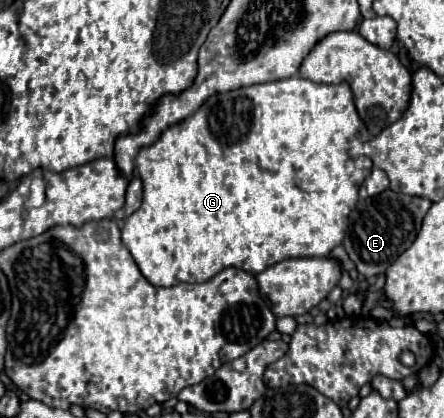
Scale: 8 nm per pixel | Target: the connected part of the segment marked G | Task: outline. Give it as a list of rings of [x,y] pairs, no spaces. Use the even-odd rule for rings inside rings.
[[[289,77],[281,81],[271,81],[271,83],[259,83],[251,87],[241,87],[229,93],[219,93],[209,97],[191,117],[183,119],[181,123],[169,127],[167,131],[161,133],[161,137],[149,145],[143,147],[137,153],[135,165],[139,169],[139,177],[143,181],[143,203],[141,207],[125,219],[125,225],[121,229],[121,239],[123,245],[131,251],[139,271],[143,277],[155,285],[155,287],[171,287],[177,283],[205,283],[211,277],[215,277],[219,271],[227,267],[237,267],[247,273],[261,273],[267,267],[291,259],[291,257],[329,257],[331,251],[341,245],[347,223],[349,223],[349,213],[357,205],[359,199],[359,187],[363,179],[371,173],[371,161],[367,157],[349,157],[349,147],[353,139],[357,141],[369,141],[369,131],[359,119],[353,103],[353,95],[347,83],[341,85],[319,85],[303,77]]]

